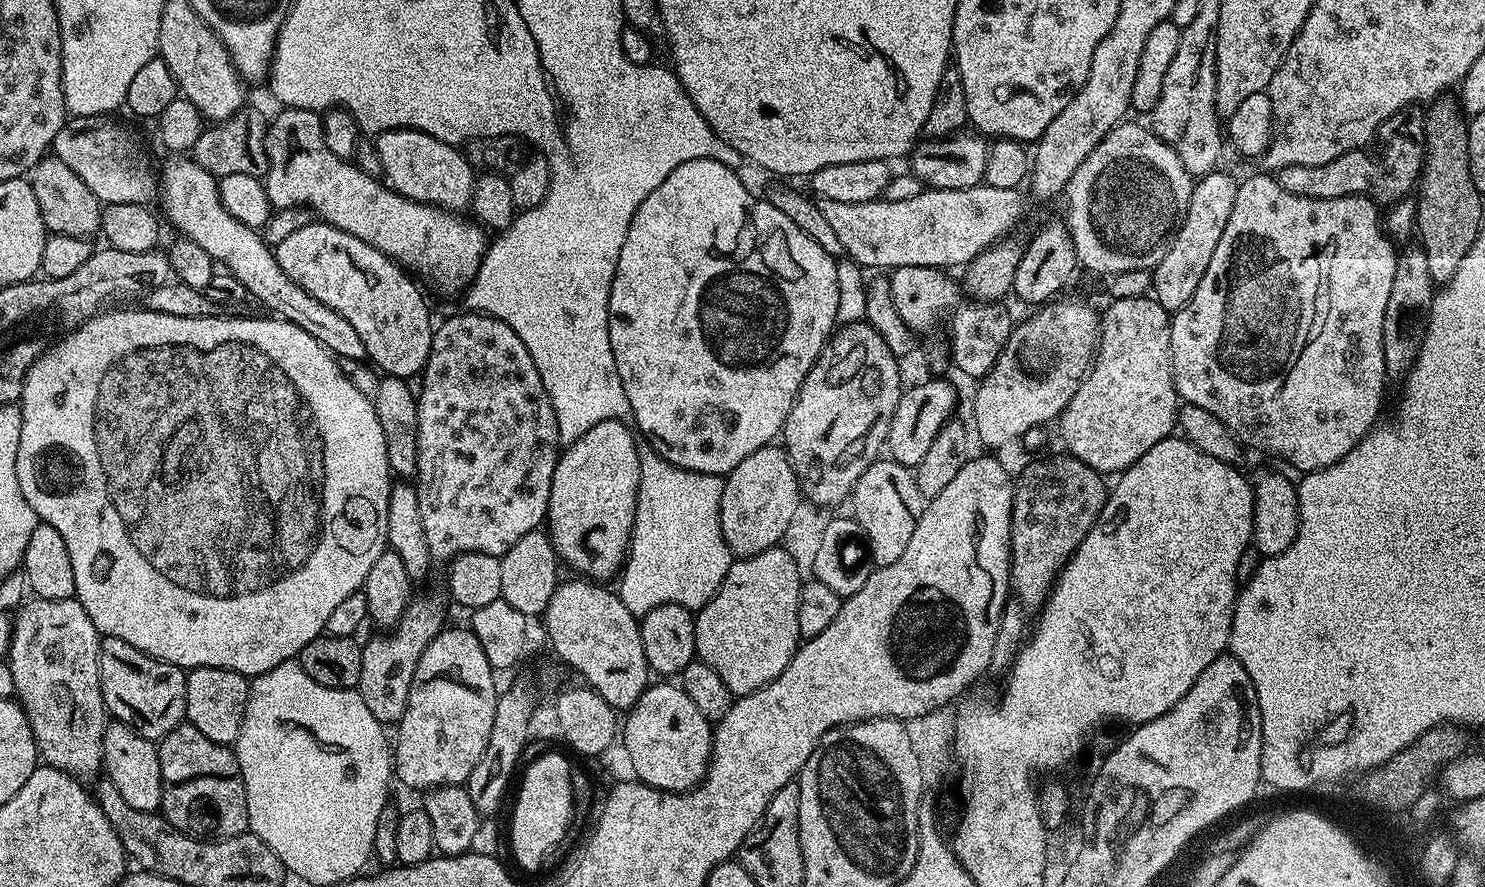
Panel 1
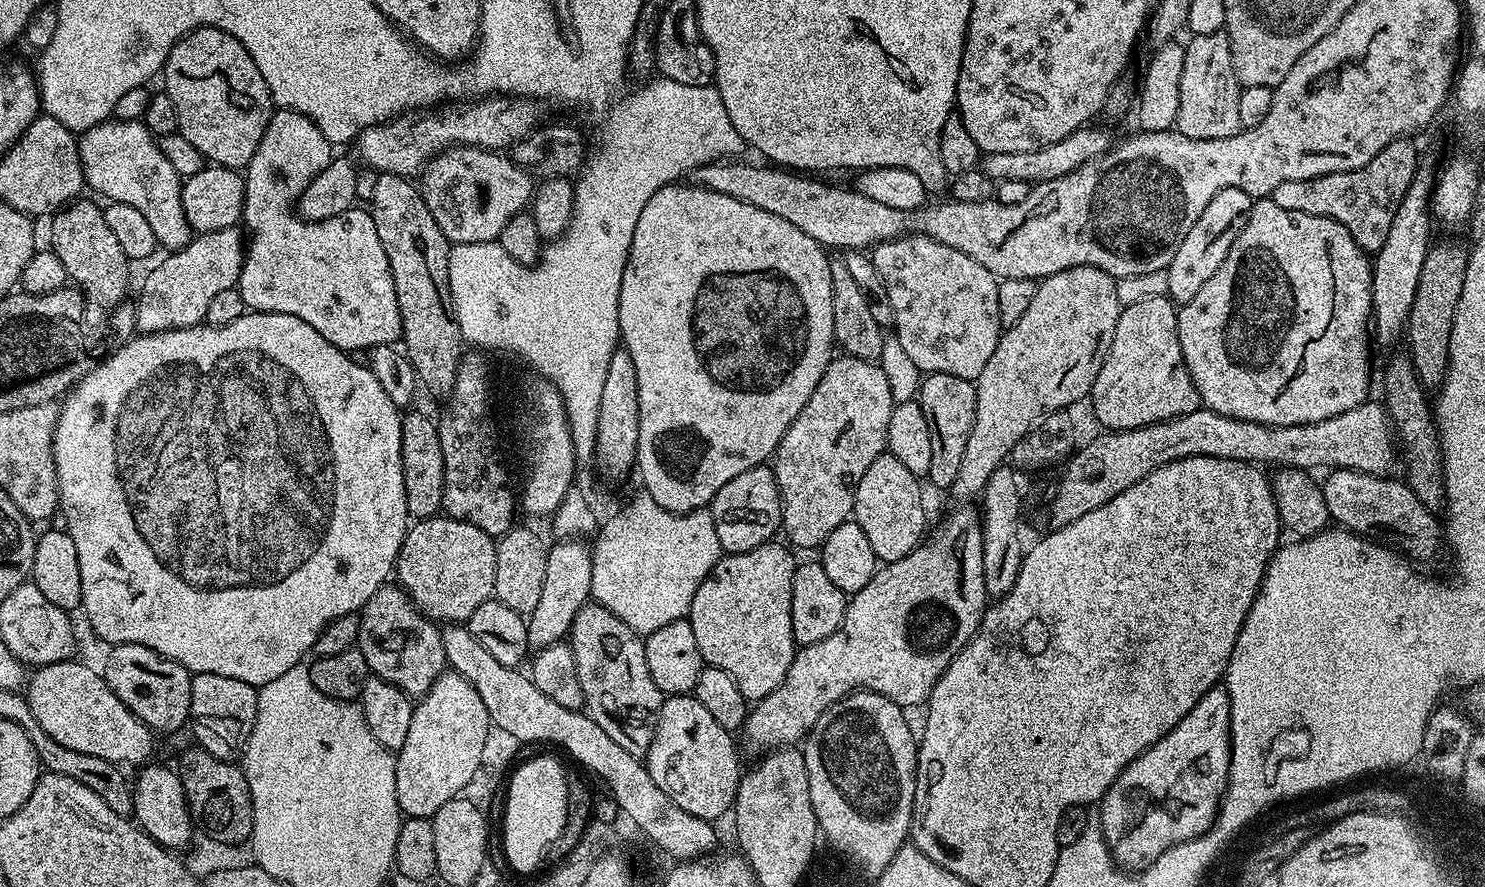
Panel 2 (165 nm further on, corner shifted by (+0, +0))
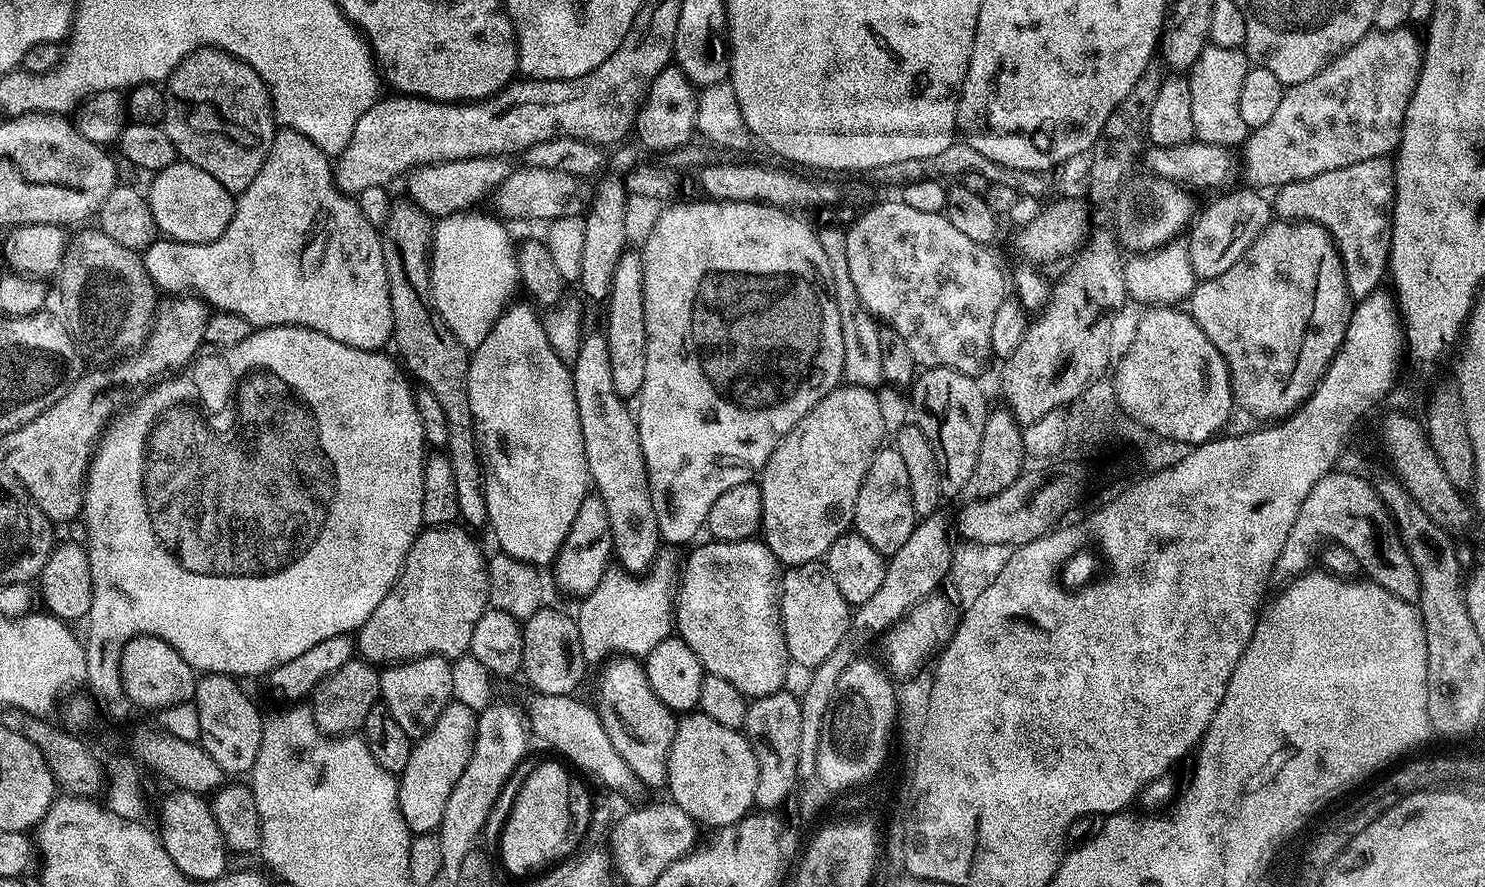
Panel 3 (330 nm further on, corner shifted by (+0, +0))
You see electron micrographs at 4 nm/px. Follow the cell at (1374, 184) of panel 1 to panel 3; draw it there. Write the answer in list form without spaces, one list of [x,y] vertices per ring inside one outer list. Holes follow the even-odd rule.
[[[1375,156],[1366,162],[1354,162],[1354,166],[1342,166],[1342,170],[1326,170],[1326,174],[1314,174],[1314,178],[1302,178],[1298,182],[1284,184],[1274,192],[1274,212],[1281,220],[1308,220],[1322,226],[1331,234],[1340,251],[1344,277],[1349,297],[1361,300],[1377,291],[1389,275],[1388,254],[1392,250],[1392,211],[1396,197],[1396,165],[1388,156]]]

